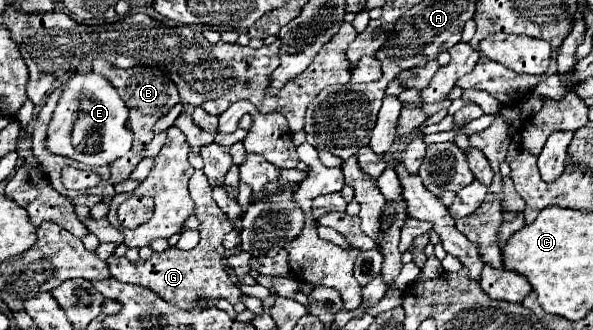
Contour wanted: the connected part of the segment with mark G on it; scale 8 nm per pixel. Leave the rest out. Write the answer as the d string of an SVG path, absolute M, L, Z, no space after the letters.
M195 170L195 174L191 176L189 192L191 192L191 198L195 202L195 216L201 222L199 244L193 250L187 250L187 252L179 250L179 248L169 248L165 252L153 254L149 260L143 260L143 262L141 260L129 262L125 256L123 258L109 256L107 264L109 264L111 276L119 282L129 282L129 284L149 288L155 294L159 294L161 298L165 298L167 302L173 302L175 306L179 306L183 310L195 308L199 300L213 302L213 300L225 298L227 302L235 304L241 298L241 290L231 282L229 274L225 272L225 268L221 264L223 252L225 252L221 242L223 242L223 236L233 230L233 224L221 212L221 208L215 204L213 196L211 196L211 186L209 186L203 170Z

